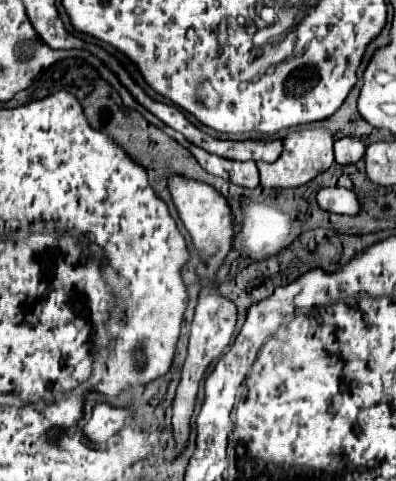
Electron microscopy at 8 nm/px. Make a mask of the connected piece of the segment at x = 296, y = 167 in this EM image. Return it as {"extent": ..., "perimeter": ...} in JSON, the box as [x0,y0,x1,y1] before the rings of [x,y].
{"extent":[258,129,334,189],"perimeter":[[[302,129],[302,131],[292,131],[284,139],[284,149],[282,155],[274,163],[262,163],[258,161],[258,171],[260,171],[260,185],[262,187],[276,187],[276,189],[286,189],[286,187],[300,187],[312,181],[316,175],[326,171],[334,163],[334,153],[332,153],[332,133],[326,129]]]}

